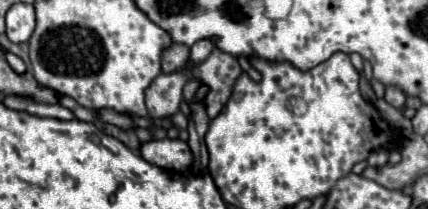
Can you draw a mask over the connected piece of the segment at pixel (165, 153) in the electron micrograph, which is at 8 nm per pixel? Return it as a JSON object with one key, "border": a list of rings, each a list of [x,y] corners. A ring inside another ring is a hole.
{"border":[[[152,139],[140,143],[140,157],[168,171],[188,171],[192,165],[190,147],[180,139]]]}

